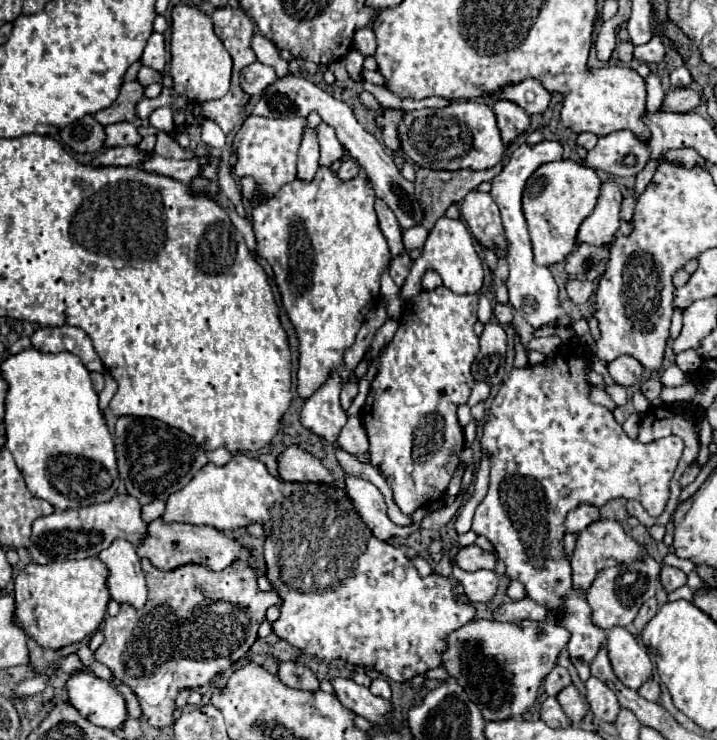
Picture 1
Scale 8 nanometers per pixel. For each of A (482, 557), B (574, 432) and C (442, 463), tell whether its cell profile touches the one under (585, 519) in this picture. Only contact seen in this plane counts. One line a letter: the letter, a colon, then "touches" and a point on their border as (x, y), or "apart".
A: apart
B: touches (573, 509)
C: apart

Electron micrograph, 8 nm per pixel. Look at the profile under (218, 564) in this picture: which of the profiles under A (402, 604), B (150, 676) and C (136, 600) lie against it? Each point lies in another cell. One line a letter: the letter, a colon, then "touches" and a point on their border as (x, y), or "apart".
A: touches (192, 523)
B: touches (193, 563)
C: touches (137, 553)

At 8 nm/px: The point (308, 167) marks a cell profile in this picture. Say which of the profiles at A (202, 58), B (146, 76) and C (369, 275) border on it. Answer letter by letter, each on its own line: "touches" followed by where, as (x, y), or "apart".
A: apart
B: apart
C: touches (312, 178)

